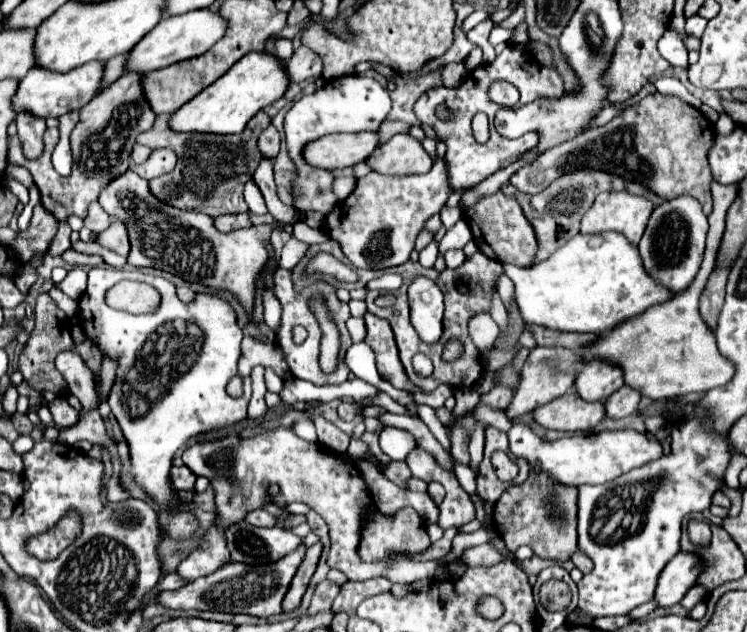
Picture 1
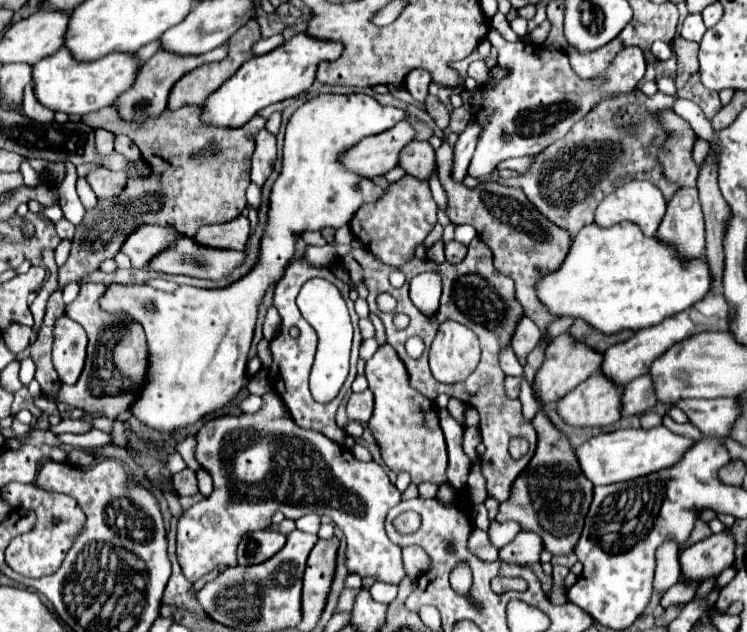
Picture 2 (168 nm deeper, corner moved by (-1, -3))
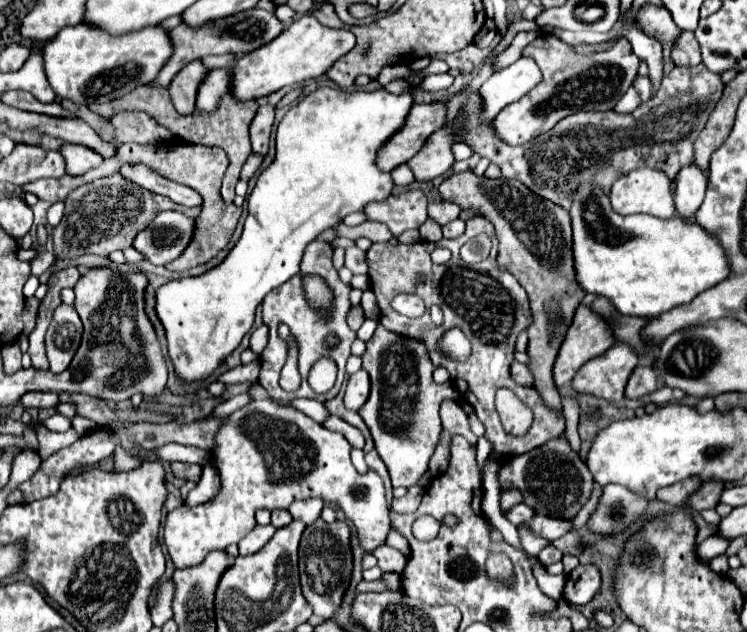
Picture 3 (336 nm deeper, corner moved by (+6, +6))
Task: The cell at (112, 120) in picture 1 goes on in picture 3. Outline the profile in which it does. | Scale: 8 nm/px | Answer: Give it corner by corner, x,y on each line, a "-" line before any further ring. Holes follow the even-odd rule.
250,8
246,12
226,16
224,20
214,20
212,24
204,24
200,28
188,28
186,24
180,24
170,32
170,38
174,44
174,54
164,64
164,68
160,70
154,84
156,86
168,86
172,82
172,78
186,64
190,64
192,60
198,60
202,56
208,56
208,54
234,54
238,60
238,56
244,56
244,54
272,42
282,30
284,30
284,24
272,12
262,10
262,8

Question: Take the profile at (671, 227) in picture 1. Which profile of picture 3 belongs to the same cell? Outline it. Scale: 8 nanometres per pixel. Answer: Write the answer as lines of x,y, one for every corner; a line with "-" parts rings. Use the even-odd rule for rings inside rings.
688,164
678,172
678,176
672,182
672,192
674,192
676,212
680,216
694,218
698,206
704,200
706,184
708,184
706,172
696,164

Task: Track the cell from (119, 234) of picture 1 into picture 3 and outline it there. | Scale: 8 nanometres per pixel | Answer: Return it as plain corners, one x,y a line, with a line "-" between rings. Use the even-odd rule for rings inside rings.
160,212
134,240
134,248
152,264
168,264
188,248
196,220
180,212

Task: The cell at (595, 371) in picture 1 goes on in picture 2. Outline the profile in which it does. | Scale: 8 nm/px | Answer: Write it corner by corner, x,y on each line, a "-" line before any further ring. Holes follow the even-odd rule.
721,293
715,295
707,295
703,301
687,307
685,311
665,319
663,323
655,325
655,327
647,327
637,331
631,339
613,345
611,349
607,349
607,353
603,353
603,363
601,363
601,373
613,381
617,387
625,387
629,381
633,381
635,377
647,375
651,363
671,345
683,341
685,337
699,333
699,331
727,331
727,303
725,297

